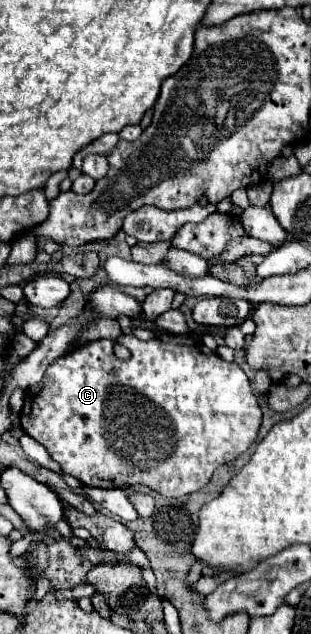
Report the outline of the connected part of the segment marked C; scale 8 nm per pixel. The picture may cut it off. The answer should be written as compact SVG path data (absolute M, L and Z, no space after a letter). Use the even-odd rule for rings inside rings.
M119 335L117 341L99 339L99 341L85 343L85 345L77 347L73 353L55 359L51 363L51 367L47 367L41 383L37 383L25 391L25 403L21 409L21 429L47 449L51 459L61 465L63 473L73 475L87 487L91 485L91 487L111 489L111 487L129 487L129 485L141 483L165 497L183 497L183 495L189 495L189 493L205 487L209 483L213 471L219 465L225 465L225 463L237 459L241 453L245 453L255 443L259 425L261 425L261 409L251 391L251 383L249 383L247 375L241 371L241 367L237 363L223 361L215 351L207 349L203 343L189 343L175 335L159 335L149 341L141 341L135 335ZM115 343L125 345L131 351L131 357L119 359L113 351Z

